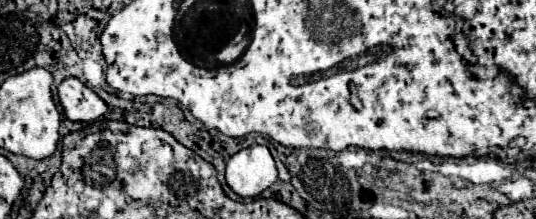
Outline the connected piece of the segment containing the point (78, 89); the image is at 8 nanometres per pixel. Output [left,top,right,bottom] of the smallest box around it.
[58,78,108,122]

